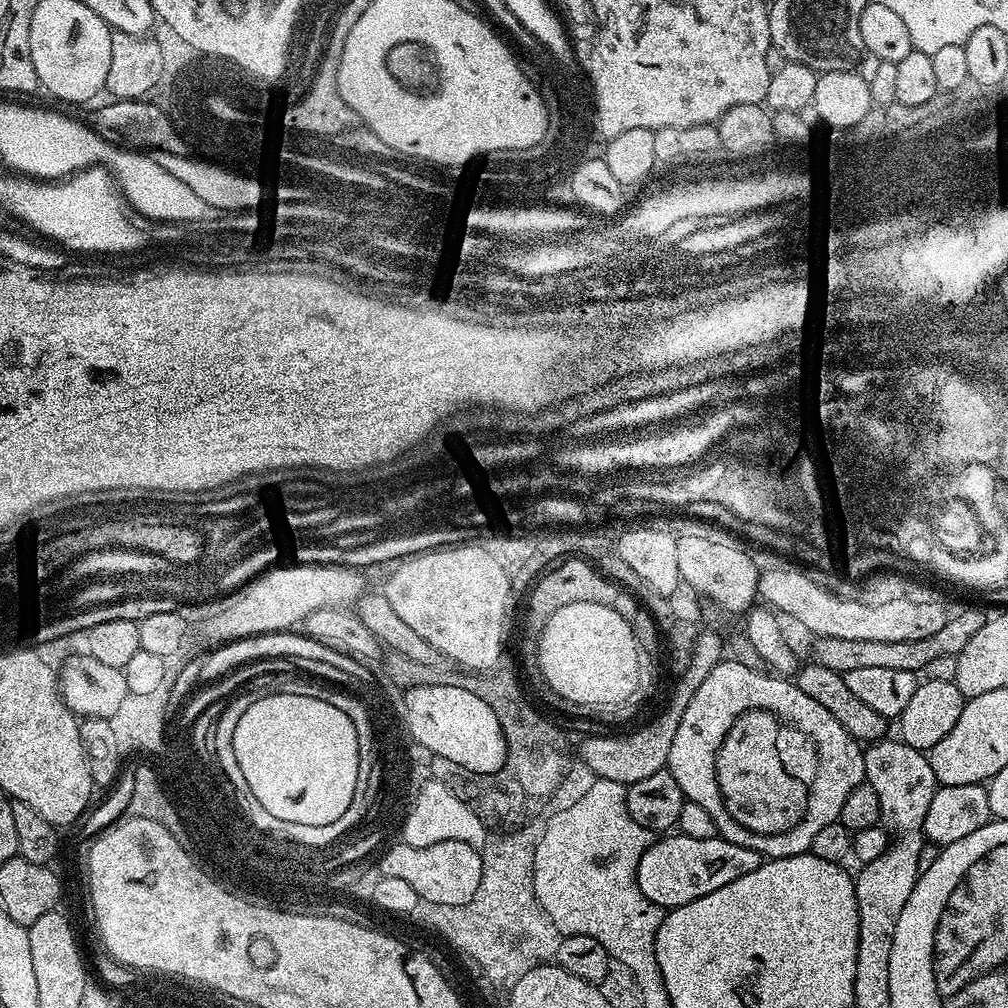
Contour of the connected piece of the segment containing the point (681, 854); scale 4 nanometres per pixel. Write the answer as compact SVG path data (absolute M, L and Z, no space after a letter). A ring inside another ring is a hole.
M668 834L657 839L642 854L636 867L636 881L642 894L650 898L662 910L671 910L678 906L686 906L686 902L694 902L694 898L702 898L702 894L710 894L722 886L743 878L762 862L758 850L750 850L750 846L738 846L717 834L714 838L690 838L679 834Z

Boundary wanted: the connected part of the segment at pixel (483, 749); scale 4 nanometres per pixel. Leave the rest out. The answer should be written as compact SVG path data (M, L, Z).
M422 686L424 694L410 694L410 717L412 717L412 733L427 748L433 748L435 754L450 758L458 767L466 767L468 771L496 772L500 767L503 743L500 732L492 716L480 701L470 698L466 691L457 686L434 688Z

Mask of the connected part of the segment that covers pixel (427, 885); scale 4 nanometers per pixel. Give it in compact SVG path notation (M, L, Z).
M434 842L434 846L407 846L402 848L398 843L393 843L388 853L380 860L380 876L399 878L405 880L406 889L413 897L425 900L426 902L440 902L443 905L462 906L481 891L482 866L484 856L479 854L474 844L466 842Z

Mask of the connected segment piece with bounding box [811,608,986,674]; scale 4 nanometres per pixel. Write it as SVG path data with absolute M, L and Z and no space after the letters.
M968 608L965 612L960 612L956 617L945 619L942 630L937 630L935 634L930 634L930 638L918 638L917 640L907 640L906 642L870 642L870 638L834 638L833 636L818 636L811 642L812 656L815 663L826 666L826 670L834 670L838 673L846 673L850 670L862 670L863 668L884 668L885 670L910 670L920 674L933 658L943 658L950 654L957 656L982 630L985 613L980 613L976 608Z

